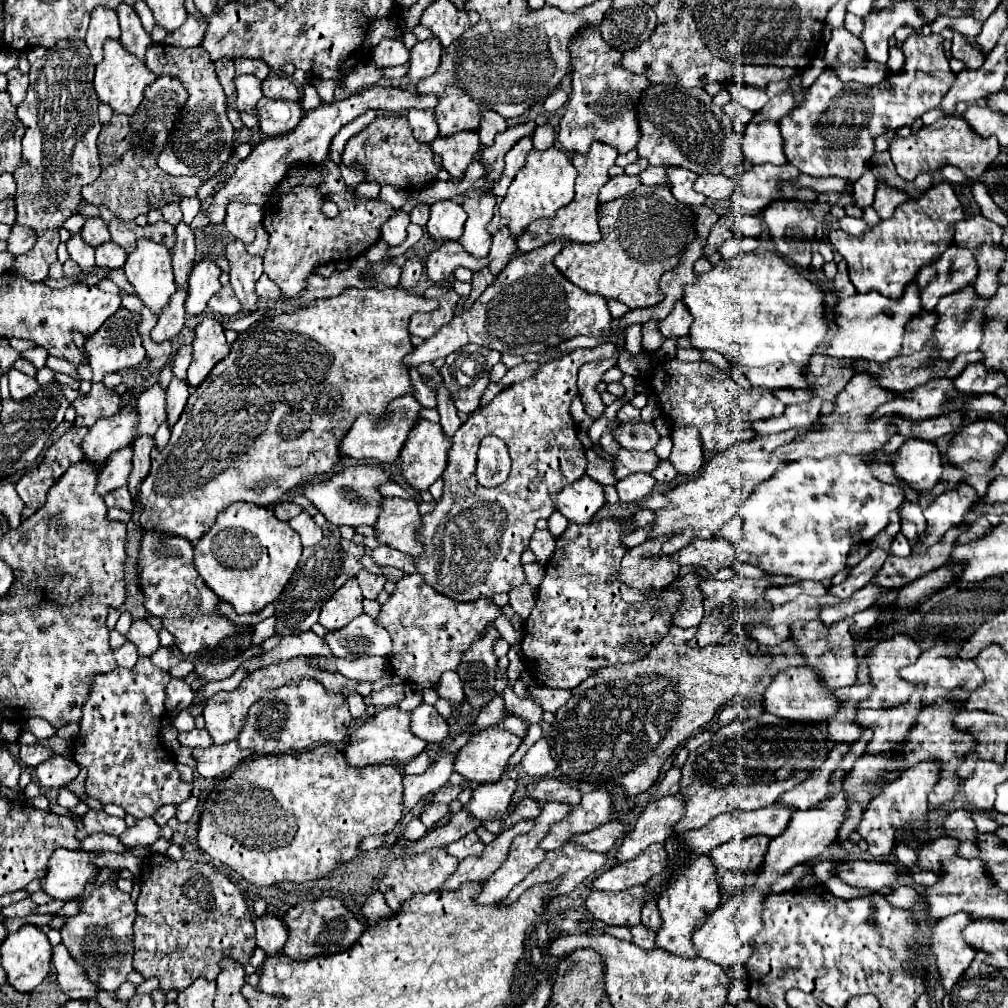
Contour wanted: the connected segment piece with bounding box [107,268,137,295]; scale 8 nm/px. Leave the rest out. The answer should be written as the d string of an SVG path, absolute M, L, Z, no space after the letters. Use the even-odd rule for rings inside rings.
M107 268L109 278L129 295L137 295L131 284L128 282L124 270Z

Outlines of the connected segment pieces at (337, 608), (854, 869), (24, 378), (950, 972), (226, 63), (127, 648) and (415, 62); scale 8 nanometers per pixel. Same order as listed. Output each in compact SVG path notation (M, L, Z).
M348 578L346 584L322 606L318 622L326 630L340 630L362 614L362 600L364 598L360 594L356 578Z
M838 860L834 868L834 876L844 880L846 884L854 888L864 890L880 890L886 886L892 886L898 880L898 872L894 872L894 866L874 862L874 860Z
M10 370L8 378L10 378L10 396L16 400L24 400L40 388L40 384L36 382L34 376L28 376L20 370Z
M952 914L942 918L934 924L932 936L924 942L936 956L934 962L946 992L952 990L952 986L960 980L960 974L964 974L976 956L976 950L962 940L962 930L970 922L972 918L968 918L968 914Z
M222 58L220 62L216 62L216 74L218 74L218 80L226 92L226 96L234 96L234 60L230 58Z
M126 642L122 648L118 648L118 650L114 652L114 658L116 658L118 666L134 668L134 664L136 664L136 660L138 660L138 654L136 654L136 648L134 648L130 642Z
M430 38L424 42L418 42L410 50L410 72L408 78L418 82L422 78L428 78L436 72L442 56L442 44L438 38Z

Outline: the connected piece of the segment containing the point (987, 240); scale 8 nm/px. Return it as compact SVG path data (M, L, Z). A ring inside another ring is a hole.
M982 214L964 218L956 224L954 244L974 250L978 262L978 276L974 280L974 290L980 298L990 298L996 292L996 274L1000 262L1004 262L1004 250L1000 250L1002 226L990 222Z

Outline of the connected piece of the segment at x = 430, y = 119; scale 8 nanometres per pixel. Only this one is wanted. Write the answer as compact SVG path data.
M410 110L408 122L410 122L410 126L414 130L414 138L418 142L432 142L434 138L438 138L436 116L430 110Z

